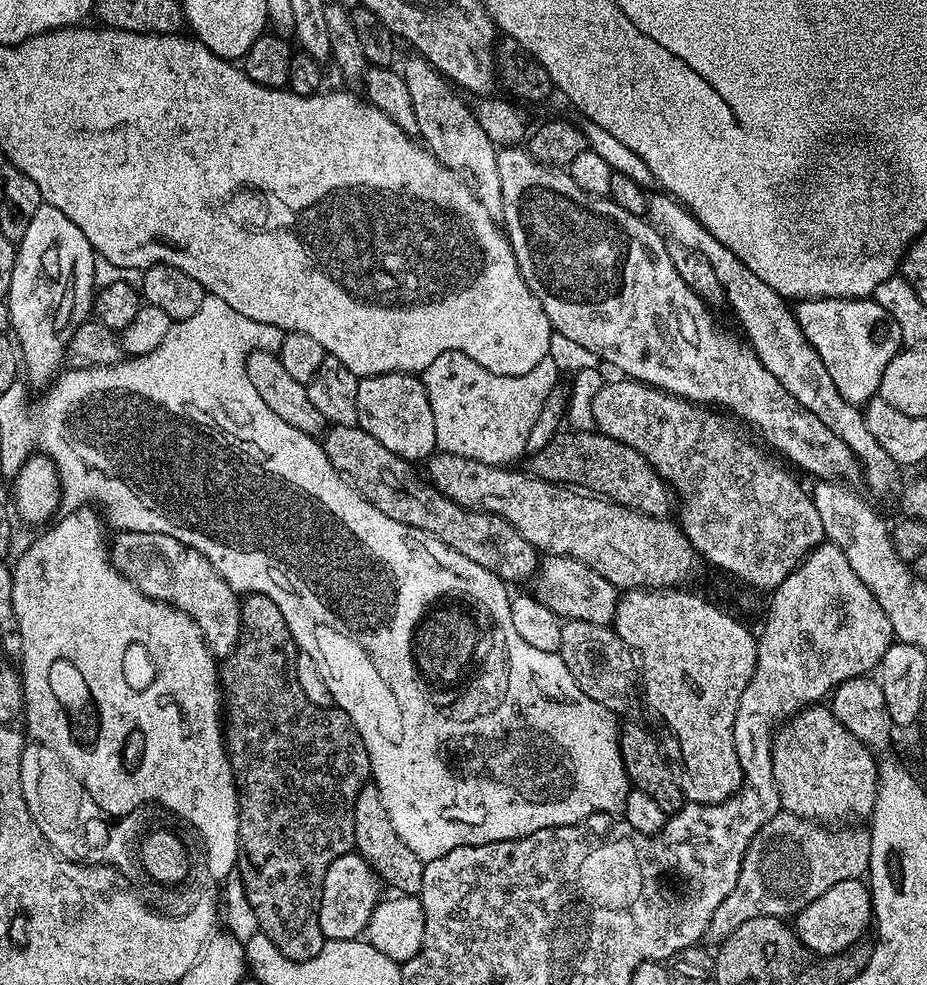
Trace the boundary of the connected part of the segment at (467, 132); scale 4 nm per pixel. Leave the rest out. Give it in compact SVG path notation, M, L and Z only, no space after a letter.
M412 54L405 62L402 75L406 90L410 90L410 98L414 102L416 132L427 151L467 186L470 194L482 202L491 216L502 217L502 186L498 182L496 158L498 148L487 137L485 130L482 130L475 111L471 107L468 109L467 102L463 100L465 97L436 71L429 60L419 54Z

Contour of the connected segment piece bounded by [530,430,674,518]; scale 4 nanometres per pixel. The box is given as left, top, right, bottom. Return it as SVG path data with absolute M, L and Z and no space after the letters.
M560 430L544 449L531 457L531 475L551 484L575 486L594 496L602 496L635 512L661 518L674 508L674 493L660 477L630 446L605 436L599 430Z

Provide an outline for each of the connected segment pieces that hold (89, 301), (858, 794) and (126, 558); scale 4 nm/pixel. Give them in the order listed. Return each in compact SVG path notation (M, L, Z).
M41 203L30 218L26 234L18 241L14 278L10 278L10 290L6 297L9 308L10 332L18 345L18 355L22 361L23 375L28 375L27 383L47 385L61 371L64 364L64 350L74 330L89 319L94 308L94 289L97 287L94 278L96 251L90 246L86 234L54 206Z
M820 702L800 709L791 717L789 724L792 724L789 728L781 727L772 737L774 782L778 786L781 809L800 816L803 820L814 820L824 826L860 822L863 816L864 819L871 817L878 783L878 760L877 757L872 757L875 756L873 749L854 738L854 734L850 734L850 730L846 730L846 726L842 726L842 722L834 718L831 707Z
M117 531L115 535L110 540L110 559L115 568L151 600L161 600L192 617L213 656L229 656L242 635L241 597L210 566L208 559L178 542L178 538L170 538L170 534Z

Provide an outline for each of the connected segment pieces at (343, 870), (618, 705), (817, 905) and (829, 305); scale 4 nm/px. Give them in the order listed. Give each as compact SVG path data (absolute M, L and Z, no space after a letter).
M353 850L334 858L326 870L320 891L320 925L325 940L355 940L365 935L365 928L376 905L382 899L382 881L376 871Z
M564 620L561 623L562 642L560 657L566 662L566 670L574 674L574 682L586 694L586 698L594 698L609 712L623 718L638 708L638 692L632 689L628 681L628 671L637 667L638 661L631 648L627 648L622 638L616 636L611 627L577 620Z
M863 879L838 882L838 886L830 886L826 894L814 898L802 911L794 917L794 931L809 953L817 952L817 957L833 956L839 952L847 952L849 946L857 943L864 931L869 931L873 923L872 894Z
M818 298L802 300L795 305L796 321L810 346L830 374L830 382L842 398L863 406L879 393L886 366L902 350L905 343L898 322L878 302L871 298Z

